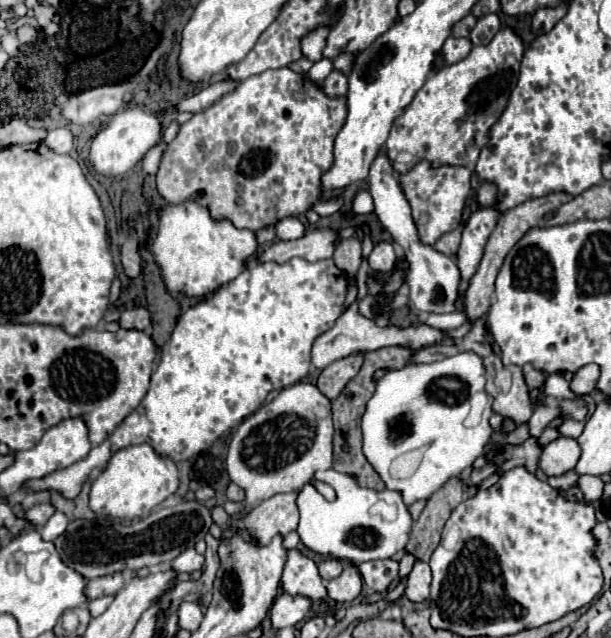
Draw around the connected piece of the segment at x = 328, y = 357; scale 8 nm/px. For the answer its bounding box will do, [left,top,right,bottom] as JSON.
[311,303,443,369]

